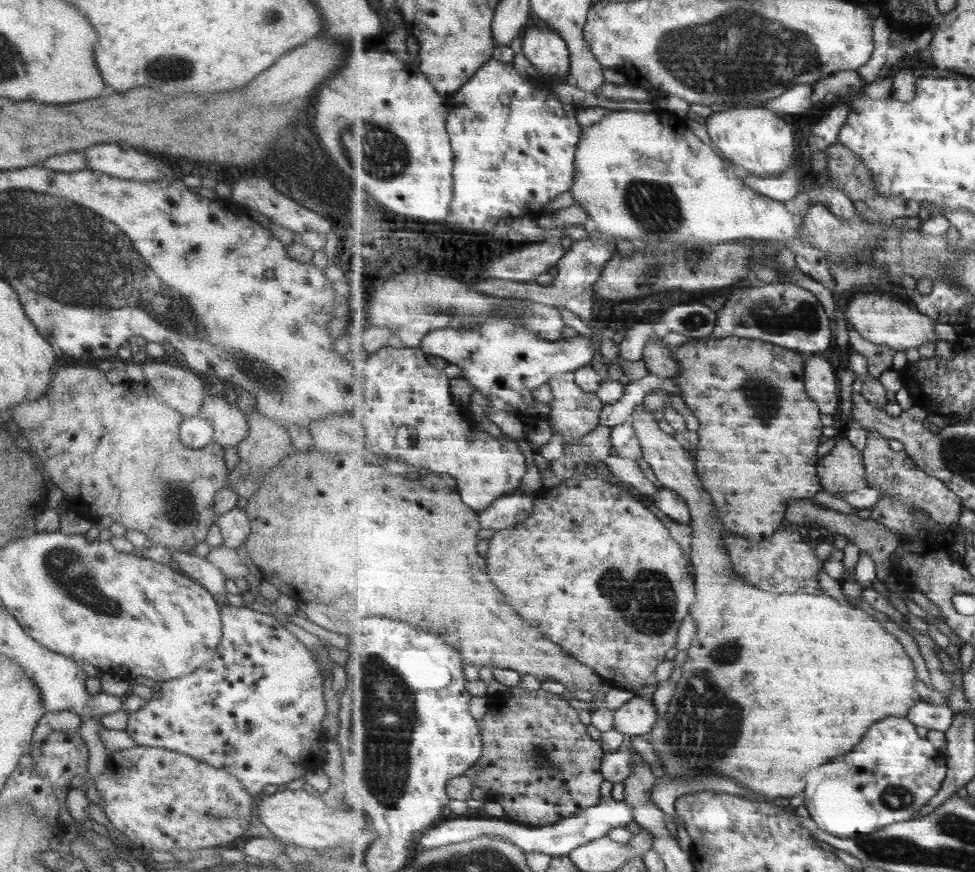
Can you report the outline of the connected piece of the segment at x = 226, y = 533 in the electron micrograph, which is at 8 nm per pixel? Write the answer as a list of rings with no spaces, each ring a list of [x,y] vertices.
[[[237,506],[221,514],[216,522],[223,536],[223,545],[228,548],[238,549],[251,533],[252,524],[248,513]]]

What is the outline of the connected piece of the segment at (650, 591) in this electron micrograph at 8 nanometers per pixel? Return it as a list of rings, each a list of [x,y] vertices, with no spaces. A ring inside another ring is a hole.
[[[587,477],[583,480],[580,478],[572,478],[563,481],[560,486],[548,489],[547,487],[542,487],[542,493],[539,499],[537,500],[537,506],[535,507],[535,514],[531,516],[528,520],[522,521],[519,525],[516,525],[514,528],[508,528],[503,531],[497,531],[490,540],[490,549],[488,552],[489,560],[489,569],[494,579],[494,582],[501,588],[502,592],[506,592],[512,604],[515,606],[515,609],[530,623],[532,626],[538,627],[544,634],[553,639],[554,642],[557,642],[562,648],[568,652],[570,655],[574,656],[579,662],[585,663],[586,666],[590,666],[594,671],[598,672],[606,680],[611,683],[617,689],[623,689],[626,691],[632,691],[637,694],[638,691],[641,692],[646,686],[656,684],[657,689],[659,688],[660,683],[656,681],[656,670],[658,666],[663,662],[666,662],[666,654],[672,650],[677,645],[678,642],[678,633],[684,624],[688,615],[691,614],[692,608],[698,602],[698,589],[697,589],[697,577],[696,574],[691,573],[691,560],[685,551],[685,548],[678,542],[677,538],[674,538],[672,531],[669,526],[666,526],[666,523],[644,502],[642,502],[638,497],[635,497],[630,491],[624,489],[624,487],[617,485],[616,483],[609,481],[606,478],[602,477]]]

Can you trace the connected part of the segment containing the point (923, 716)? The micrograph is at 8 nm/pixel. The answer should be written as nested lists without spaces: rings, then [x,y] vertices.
[[[920,701],[910,710],[909,720],[918,727],[947,734],[948,730],[952,728],[952,724],[956,722],[956,712],[948,702],[938,705]]]

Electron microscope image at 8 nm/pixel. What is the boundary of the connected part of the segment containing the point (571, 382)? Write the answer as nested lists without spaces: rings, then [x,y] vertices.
[[[575,372],[564,373],[555,376],[549,385],[552,387],[554,399],[551,402],[553,419],[556,433],[563,434],[567,442],[567,448],[577,440],[582,440],[590,432],[594,432],[601,424],[601,414],[606,404],[600,395],[586,392],[578,383]]]

